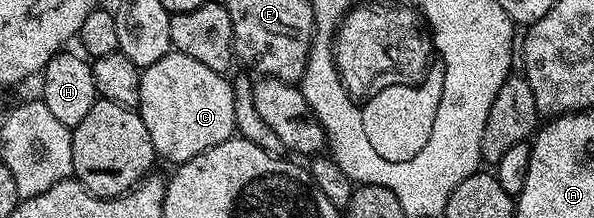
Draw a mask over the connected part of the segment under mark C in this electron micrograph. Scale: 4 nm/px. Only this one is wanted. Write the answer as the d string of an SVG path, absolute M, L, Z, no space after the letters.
M174 50L162 57L162 61L154 61L154 65L141 70L138 110L146 125L146 133L150 133L150 141L154 141L154 149L161 160L169 159L172 165L179 165L233 138L236 129L234 93L232 83L224 79L227 78L221 72L206 69L206 65L194 61L194 57L186 57L186 53Z

